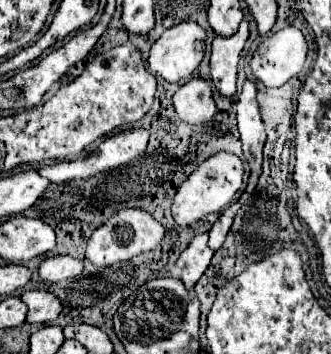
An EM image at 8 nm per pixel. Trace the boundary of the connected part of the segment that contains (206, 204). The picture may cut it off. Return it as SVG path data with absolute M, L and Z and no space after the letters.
M218 152L210 156L176 188L176 194L172 198L172 218L176 220L178 226L190 226L208 214L224 210L226 206L232 204L234 194L242 186L242 176L244 168L236 154Z

